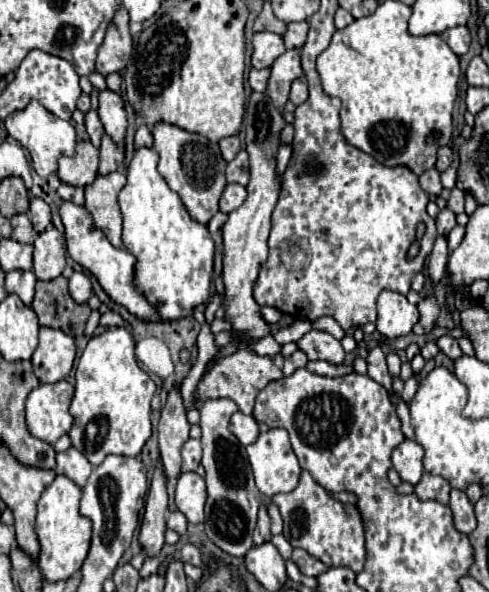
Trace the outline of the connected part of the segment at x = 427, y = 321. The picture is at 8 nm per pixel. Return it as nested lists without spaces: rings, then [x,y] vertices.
[[[422,299],[422,303],[418,303],[418,311],[420,311],[420,319],[418,323],[414,325],[414,333],[428,333],[432,331],[434,323],[436,323],[436,317],[438,317],[438,307],[436,307],[436,301],[434,299]]]

